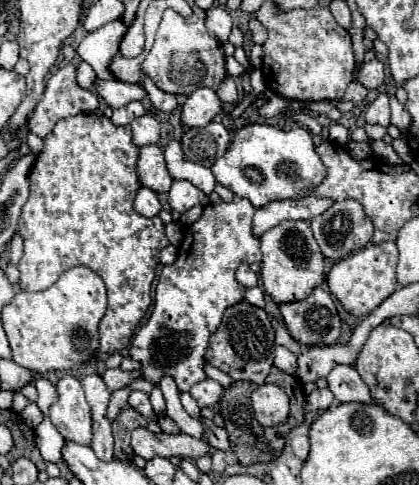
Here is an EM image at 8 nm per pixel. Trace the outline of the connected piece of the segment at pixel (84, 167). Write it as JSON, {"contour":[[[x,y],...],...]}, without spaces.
{"contour":[[[76,114],[70,118],[60,120],[54,130],[46,136],[44,140],[44,150],[38,154],[38,160],[34,164],[34,170],[30,174],[30,198],[22,208],[22,216],[20,216],[20,224],[18,224],[18,232],[24,238],[24,256],[18,264],[20,270],[20,288],[22,290],[44,290],[44,280],[58,280],[60,274],[64,274],[66,270],[74,268],[74,266],[88,266],[90,270],[94,270],[106,284],[106,292],[108,292],[108,310],[104,314],[104,318],[98,324],[98,332],[100,332],[100,344],[126,344],[126,330],[124,328],[136,328],[138,322],[142,320],[142,316],[148,312],[148,306],[152,302],[152,280],[156,274],[156,266],[158,266],[158,254],[164,246],[168,246],[168,238],[164,234],[164,224],[158,216],[154,218],[144,218],[140,214],[134,212],[132,204],[136,198],[138,188],[142,186],[136,174],[136,160],[138,160],[138,146],[132,144],[132,130],[130,126],[114,126],[110,122],[110,118],[106,116],[96,116],[96,114]]]}

